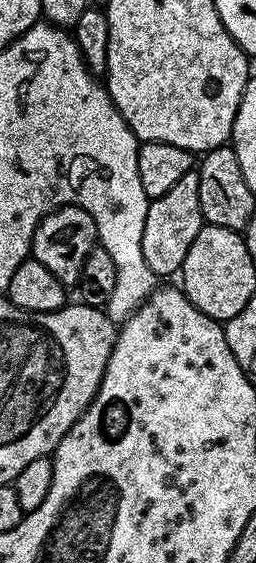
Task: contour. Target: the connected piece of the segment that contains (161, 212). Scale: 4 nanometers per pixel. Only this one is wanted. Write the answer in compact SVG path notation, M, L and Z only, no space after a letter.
M194 171L183 175L167 195L150 200L147 223L143 223L143 259L147 259L147 267L161 279L168 278L165 277L168 273L176 274L183 259L187 259L187 251L191 251L191 243L195 243L195 235L199 235L202 224L199 175Z

